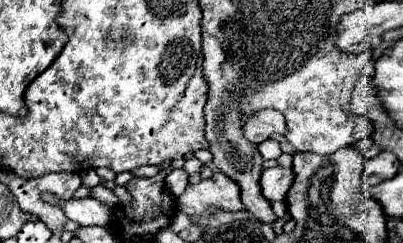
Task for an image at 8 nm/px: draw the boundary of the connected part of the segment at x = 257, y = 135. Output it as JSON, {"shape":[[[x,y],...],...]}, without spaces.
{"shape":[[[260,110],[244,126],[244,136],[254,144],[268,140],[272,134],[284,134],[284,132],[286,132],[284,116],[276,110]]]}

